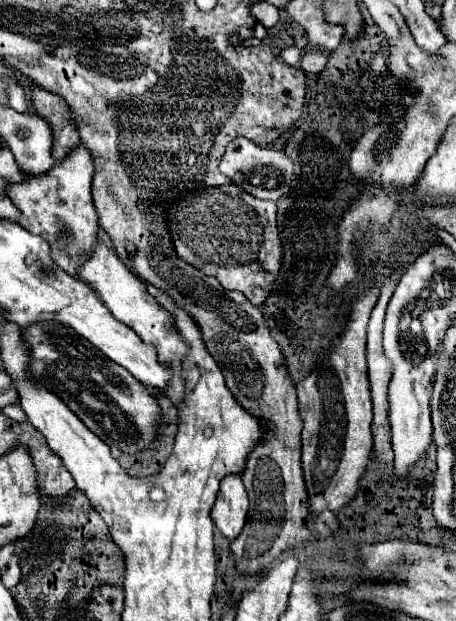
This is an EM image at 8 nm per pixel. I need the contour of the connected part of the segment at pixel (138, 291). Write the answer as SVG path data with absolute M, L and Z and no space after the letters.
M101 240L95 244L95 250L91 254L91 258L79 268L79 274L83 280L87 280L91 284L91 288L99 294L101 302L109 306L109 310L113 312L113 316L117 320L121 320L123 324L131 326L147 344L155 344L157 352L159 352L159 362L165 366L171 366L173 370L173 380L169 384L167 390L167 398L179 406L181 398L183 398L183 376L181 376L181 356L187 352L187 344L181 342L175 326L173 326L173 318L171 314L167 314L157 302L155 298L151 298L145 292L143 282L131 272L127 270L127 266L117 258L117 254L107 248Z

